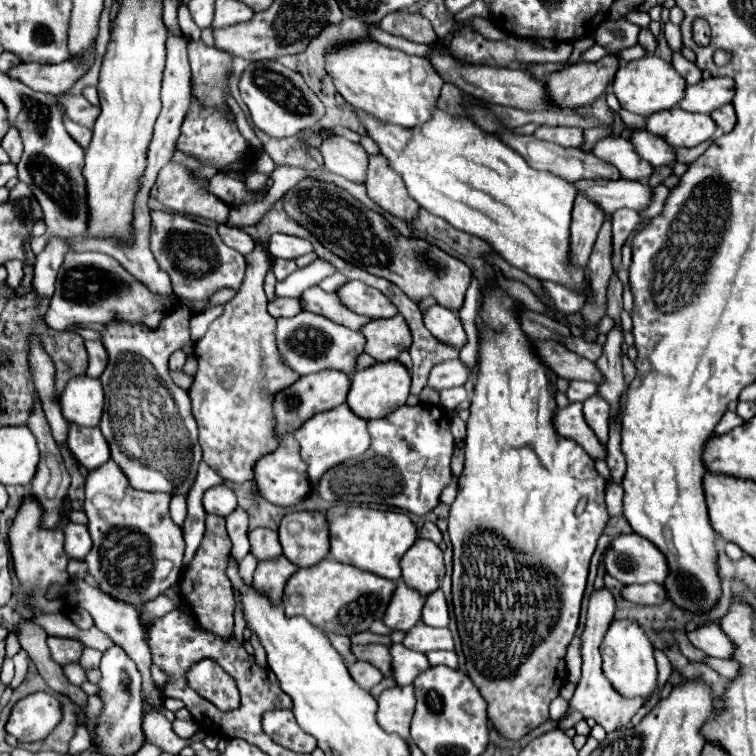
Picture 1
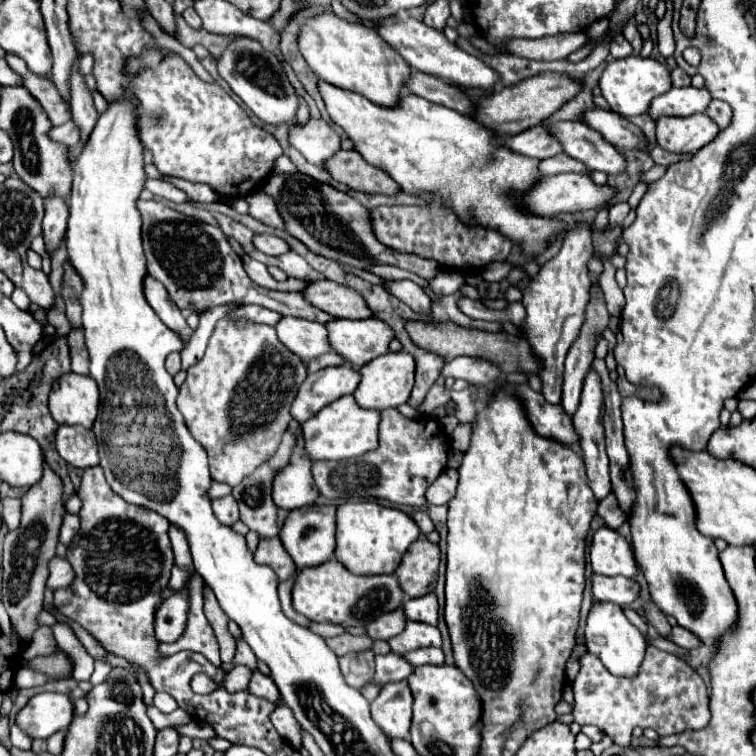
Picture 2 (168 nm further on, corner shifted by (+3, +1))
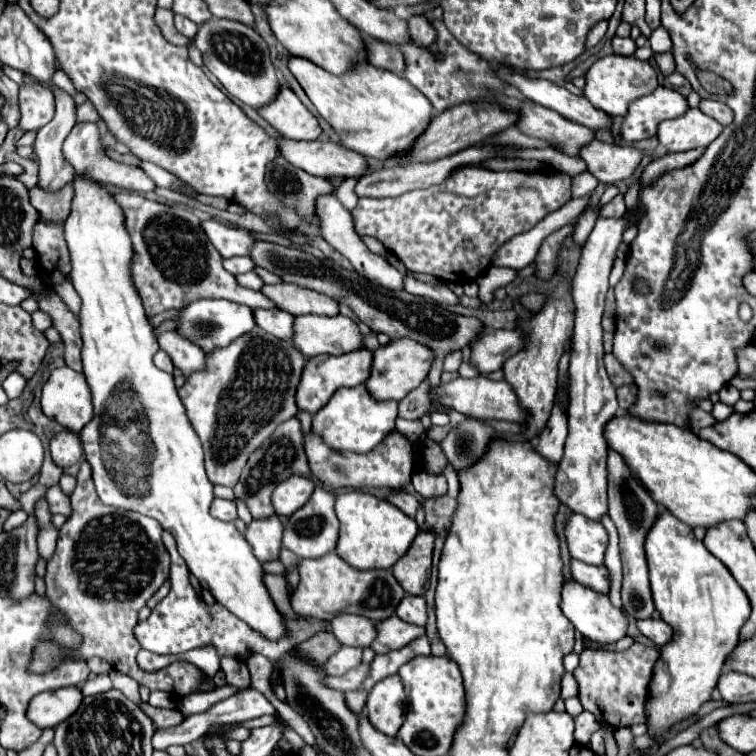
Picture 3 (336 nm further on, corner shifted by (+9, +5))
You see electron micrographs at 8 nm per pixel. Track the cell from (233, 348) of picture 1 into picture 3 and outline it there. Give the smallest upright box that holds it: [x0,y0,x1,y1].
[178,327,306,487]

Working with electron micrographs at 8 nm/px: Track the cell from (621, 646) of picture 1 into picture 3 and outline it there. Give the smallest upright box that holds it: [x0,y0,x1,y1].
[560,579,626,643]

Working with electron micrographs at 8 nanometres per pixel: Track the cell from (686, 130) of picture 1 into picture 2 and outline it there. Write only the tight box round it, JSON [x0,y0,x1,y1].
[656,115,718,153]

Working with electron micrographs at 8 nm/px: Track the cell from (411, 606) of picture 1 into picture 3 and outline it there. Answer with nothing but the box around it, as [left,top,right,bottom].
[330,613,376,647]

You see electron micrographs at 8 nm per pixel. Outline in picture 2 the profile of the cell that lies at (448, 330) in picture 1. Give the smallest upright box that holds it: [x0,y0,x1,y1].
[384,281,432,315]

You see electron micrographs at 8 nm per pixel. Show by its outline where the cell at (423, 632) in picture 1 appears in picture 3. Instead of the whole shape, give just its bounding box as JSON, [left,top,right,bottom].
[370,615,424,653]

